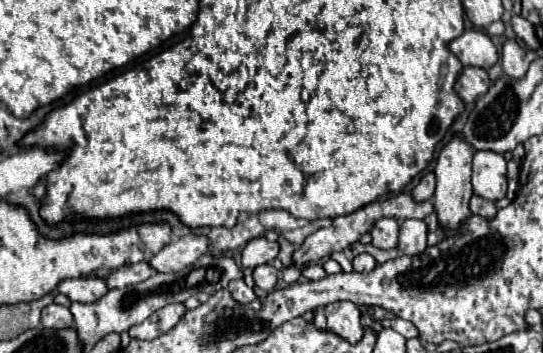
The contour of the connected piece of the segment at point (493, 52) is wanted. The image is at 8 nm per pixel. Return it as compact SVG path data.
M465 30L449 44L449 50L463 62L463 66L477 66L489 70L499 60L499 52L491 38L481 30Z

